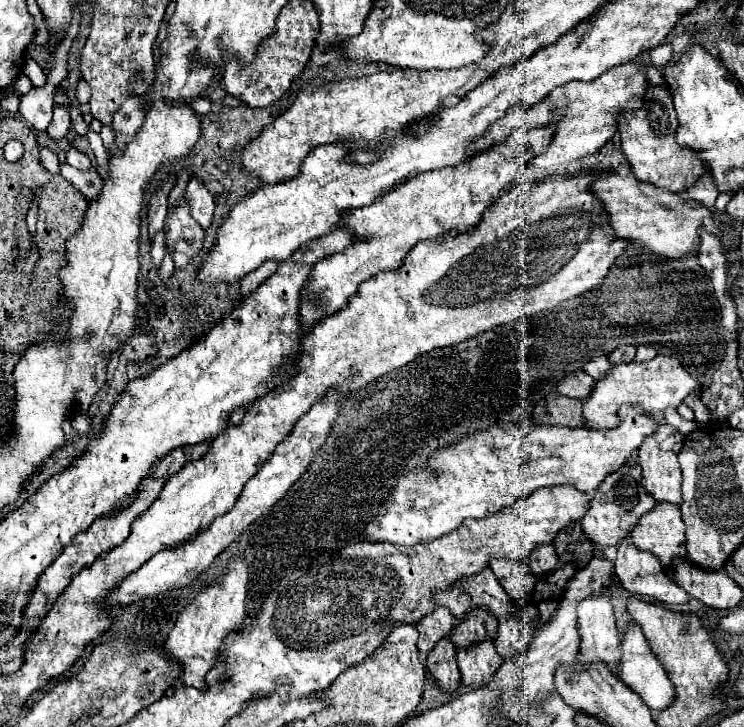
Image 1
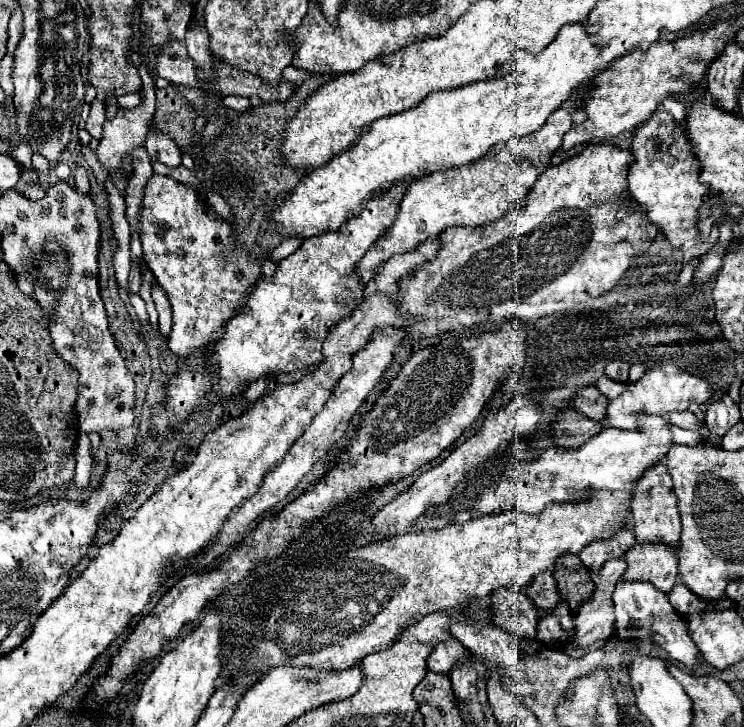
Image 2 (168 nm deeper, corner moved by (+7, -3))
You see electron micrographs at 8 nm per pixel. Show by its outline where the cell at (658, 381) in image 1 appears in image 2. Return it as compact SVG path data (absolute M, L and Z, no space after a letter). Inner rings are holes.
M672 364L662 366L662 368L654 368L648 370L638 382L634 384L626 384L626 390L610 400L608 404L608 418L606 422L614 428L622 428L622 430L636 430L638 422L636 422L636 414L658 414L658 416L666 416L670 412L684 412L690 410L694 406L702 406L706 404L710 398L714 396L714 386L698 376L692 376Z

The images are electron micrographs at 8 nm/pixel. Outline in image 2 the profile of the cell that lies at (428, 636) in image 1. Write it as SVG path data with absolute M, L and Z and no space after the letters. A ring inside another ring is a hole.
M446 640L444 644L438 644L432 652L432 658L428 658L428 668L438 674L450 674L454 666L458 666L468 656L468 650L456 640Z

